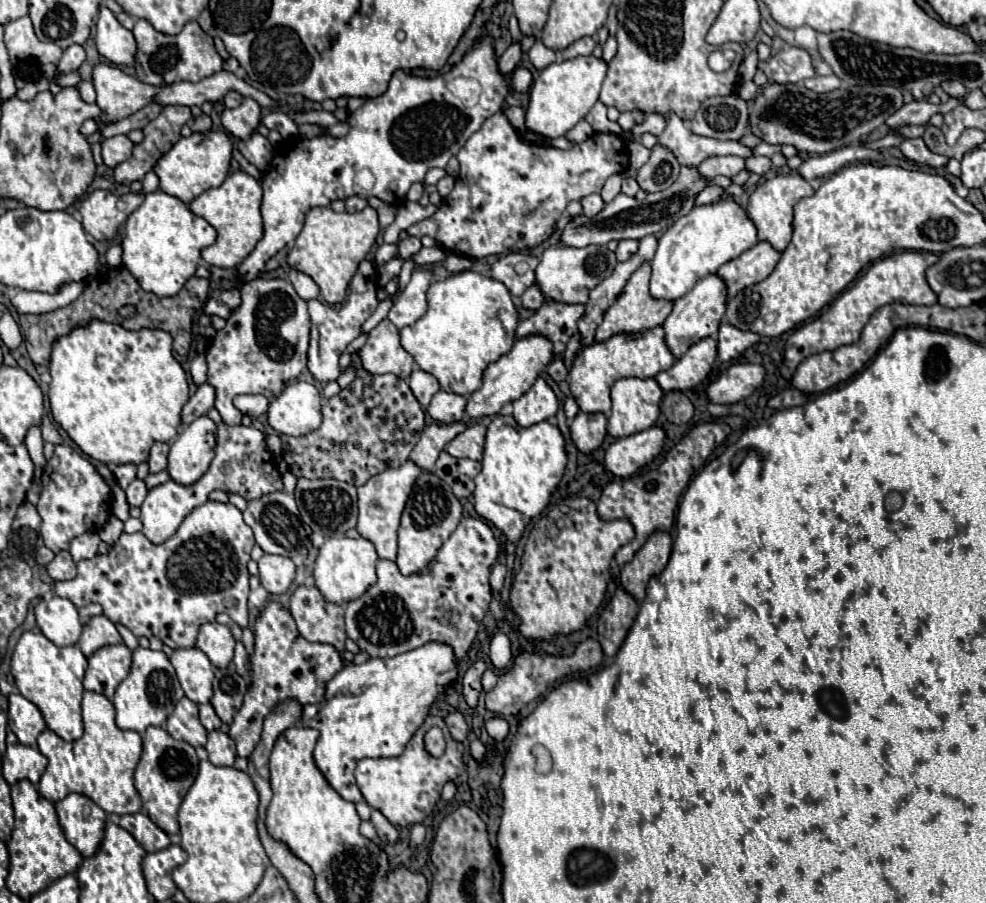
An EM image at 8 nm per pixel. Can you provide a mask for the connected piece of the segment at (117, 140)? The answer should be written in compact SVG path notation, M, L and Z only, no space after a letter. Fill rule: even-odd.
M114 136L102 140L102 158L104 164L114 168L132 156L132 142L128 136Z

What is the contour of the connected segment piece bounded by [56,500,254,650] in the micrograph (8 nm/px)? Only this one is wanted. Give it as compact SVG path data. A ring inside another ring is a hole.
M208 500L206 504L194 508L186 520L180 524L178 532L162 544L152 544L142 532L122 534L120 540L102 556L78 562L78 574L74 580L56 582L56 594L72 600L76 608L90 602L98 602L104 608L104 616L112 622L122 622L136 636L156 636L172 650L192 648L196 642L198 628L206 622L214 622L218 612L226 612L242 628L248 626L248 568L250 552L254 548L254 534L244 522L242 512L226 502Z

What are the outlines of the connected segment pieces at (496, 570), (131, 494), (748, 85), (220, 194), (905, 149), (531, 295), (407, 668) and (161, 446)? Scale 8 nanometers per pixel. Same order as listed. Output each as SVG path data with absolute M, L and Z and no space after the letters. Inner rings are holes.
M497 563L495 566L493 565L490 574L490 585L493 591L497 590L495 592L501 592L500 590L503 588L504 577L506 576L506 573L507 567L504 564Z
M136 478L134 482L130 482L130 486L126 488L126 498L128 498L130 506L140 506L140 504L144 502L146 494L148 494L146 482L144 482L144 480L140 480L140 478Z
M746 80L746 82L742 82L742 86L740 86L740 98L744 98L746 102L752 102L754 100L754 96L758 94L758 86L754 84L754 80Z
M232 172L224 180L222 186L210 188L202 192L198 198L194 198L188 208L204 218L216 232L218 238L212 246L202 250L202 258L210 266L220 268L236 268L256 246L258 240L263 236L262 216L260 216L260 204L262 204L262 186L256 178L252 178L246 172Z
M908 138L900 144L900 150L906 158L918 162L918 164L926 164L926 166L932 166L936 170L944 170L946 164L948 164L948 158L946 156L940 156L940 154L934 154L926 148L924 140L922 138Z
M536 284L530 286L522 294L522 308L526 308L526 310L538 310L542 304L544 304L544 296L542 296L542 292L540 292L540 288Z
M428 642L418 650L410 650L398 654L394 658L370 658L364 664L348 664L344 666L326 686L324 700L318 704L308 704L302 708L300 726L314 728L320 732L320 738L314 748L314 762L318 770L328 778L328 784L350 802L360 802L362 792L356 786L354 770L356 762L362 758L396 758L402 754L408 740L422 726L430 706L436 696L444 692L444 686L454 682L458 676L458 668L454 662L454 652L446 644Z
M156 442L152 446L150 458L148 458L150 472L160 472L160 470L168 468L168 452L170 452L170 446L166 442Z

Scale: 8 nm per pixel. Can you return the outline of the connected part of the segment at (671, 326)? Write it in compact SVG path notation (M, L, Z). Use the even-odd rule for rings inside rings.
M710 274L702 280L698 280L698 284L686 296L682 296L674 302L674 308L664 322L666 344L672 350L672 354L676 358L680 358L698 340L716 336L724 314L726 314L726 284L724 284L724 280L718 274Z

